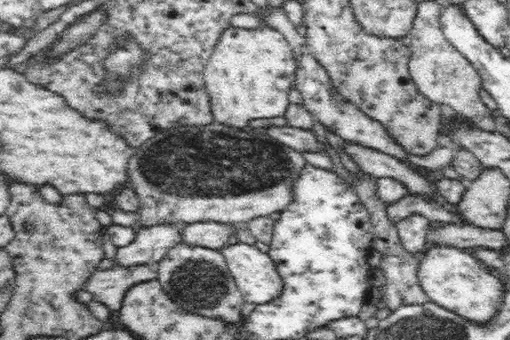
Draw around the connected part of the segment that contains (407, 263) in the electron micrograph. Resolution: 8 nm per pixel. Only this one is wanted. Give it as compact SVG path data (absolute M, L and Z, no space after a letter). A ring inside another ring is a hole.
M354 174L354 191L360 198L360 202L368 208L371 214L374 236L376 241L374 243L375 250L378 250L383 256L380 269L384 273L386 284L379 288L380 293L385 298L388 310L395 311L397 308L408 305L421 305L428 302L428 296L424 294L424 289L417 282L417 269L419 266L420 256L406 253L406 249L402 247L400 237L394 222L390 220L387 213L387 208L390 203L379 198L377 193L377 179L370 175Z

